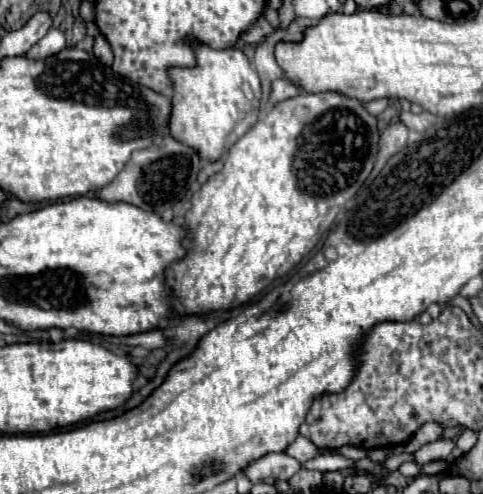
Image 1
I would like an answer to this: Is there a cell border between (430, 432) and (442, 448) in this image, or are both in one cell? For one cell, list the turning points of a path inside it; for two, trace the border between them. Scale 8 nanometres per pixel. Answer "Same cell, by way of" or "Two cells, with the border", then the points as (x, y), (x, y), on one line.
Two cells, with the border (413, 454), (417, 450), (419, 450), (419, 448), (422, 448), (425, 444), (436, 442), (440, 439)

